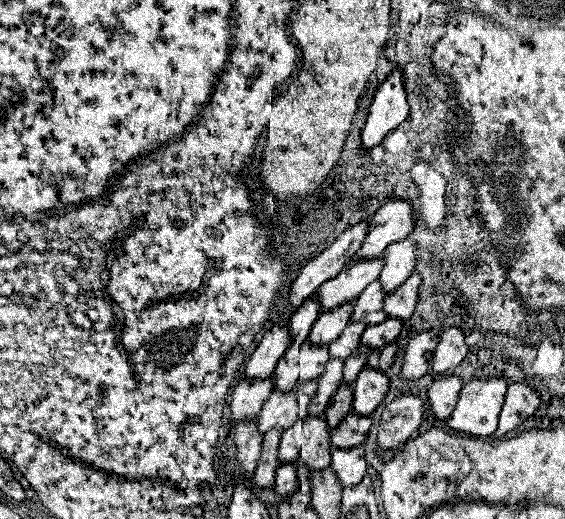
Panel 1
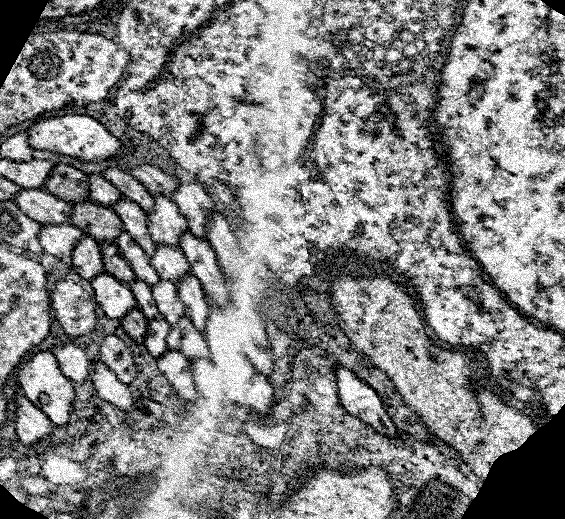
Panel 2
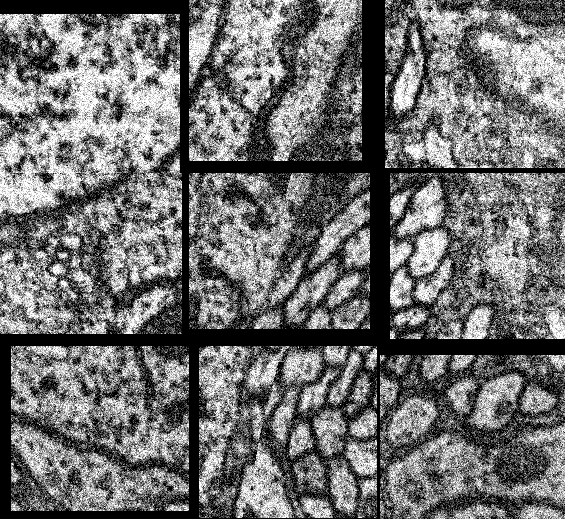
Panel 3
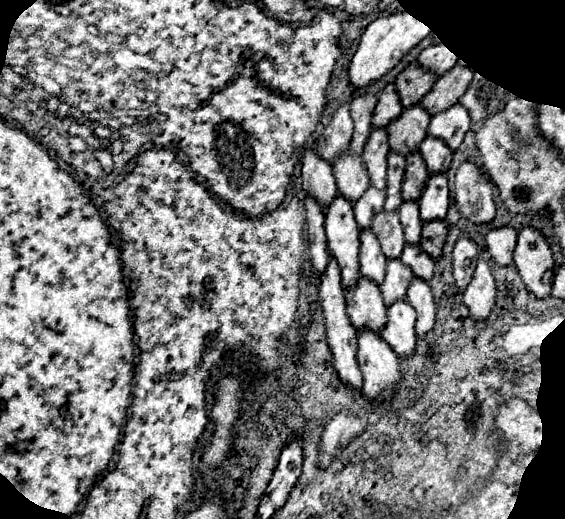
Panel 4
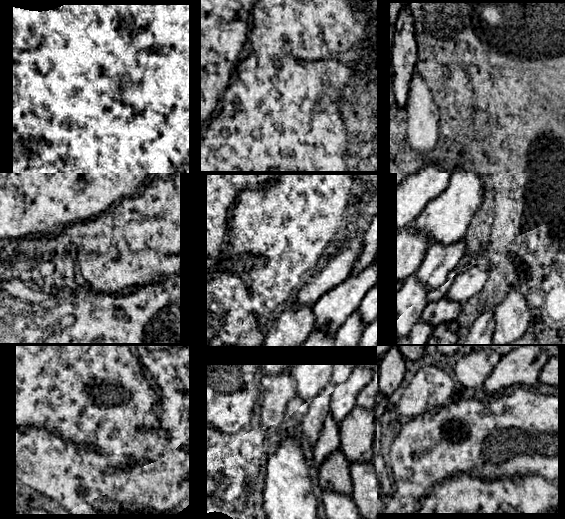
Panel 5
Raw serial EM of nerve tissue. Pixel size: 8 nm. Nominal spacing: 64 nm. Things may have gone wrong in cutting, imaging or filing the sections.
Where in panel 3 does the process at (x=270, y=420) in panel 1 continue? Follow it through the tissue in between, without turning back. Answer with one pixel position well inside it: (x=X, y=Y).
(x=300, y=367)

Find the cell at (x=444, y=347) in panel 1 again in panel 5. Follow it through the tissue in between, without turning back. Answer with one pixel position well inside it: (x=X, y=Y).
(x=512, y=316)

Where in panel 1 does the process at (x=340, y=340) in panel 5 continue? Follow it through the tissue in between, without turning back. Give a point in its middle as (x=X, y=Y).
(x=310, y=361)

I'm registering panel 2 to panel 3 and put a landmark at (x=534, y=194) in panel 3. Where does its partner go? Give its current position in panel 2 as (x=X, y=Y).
(x=209, y=498)

